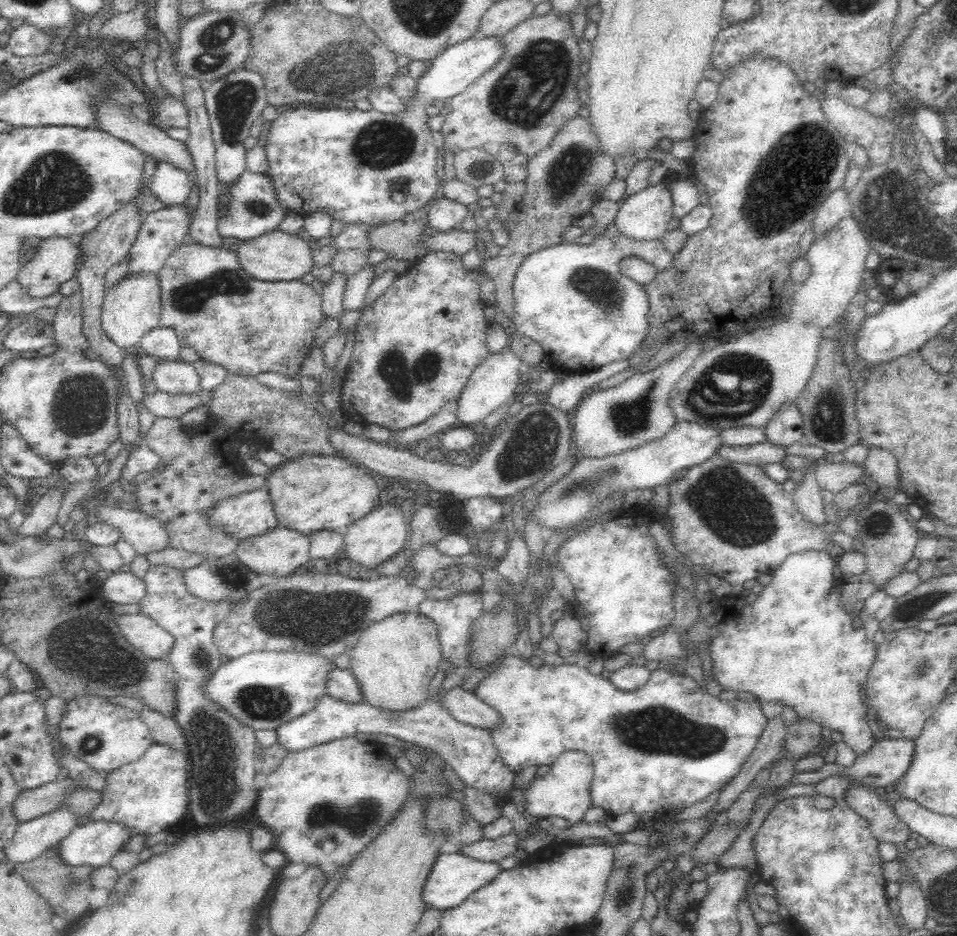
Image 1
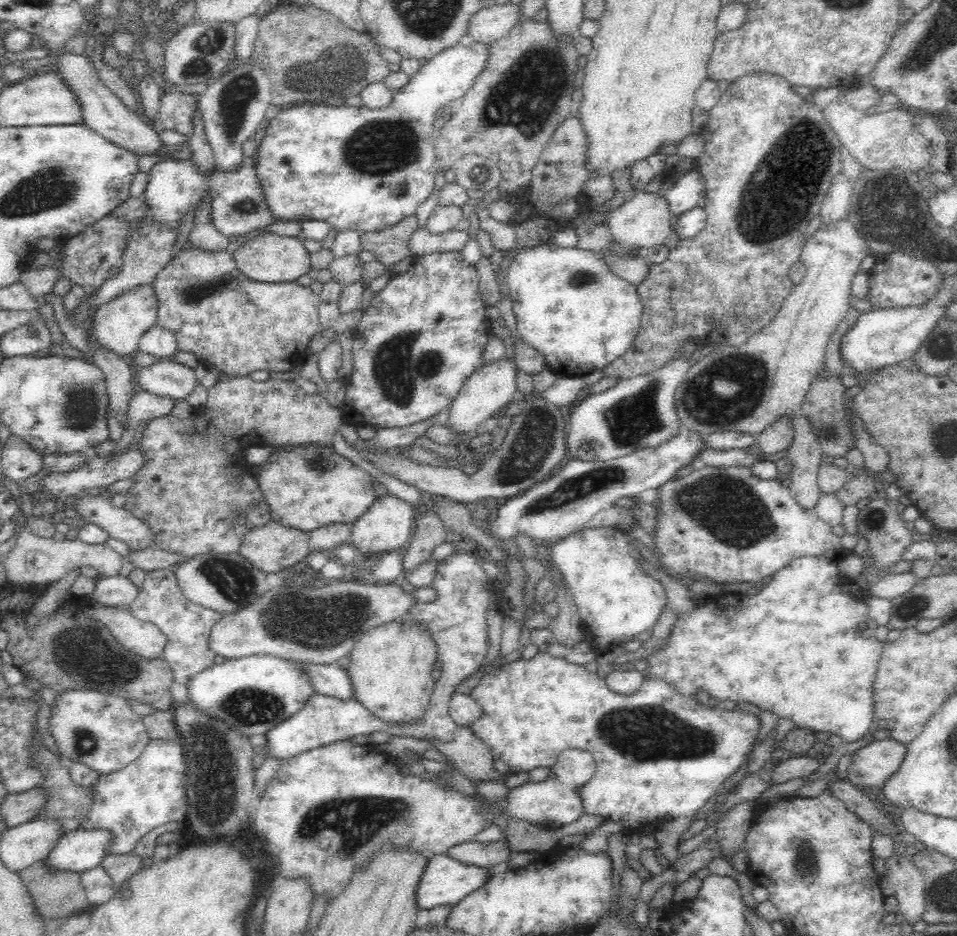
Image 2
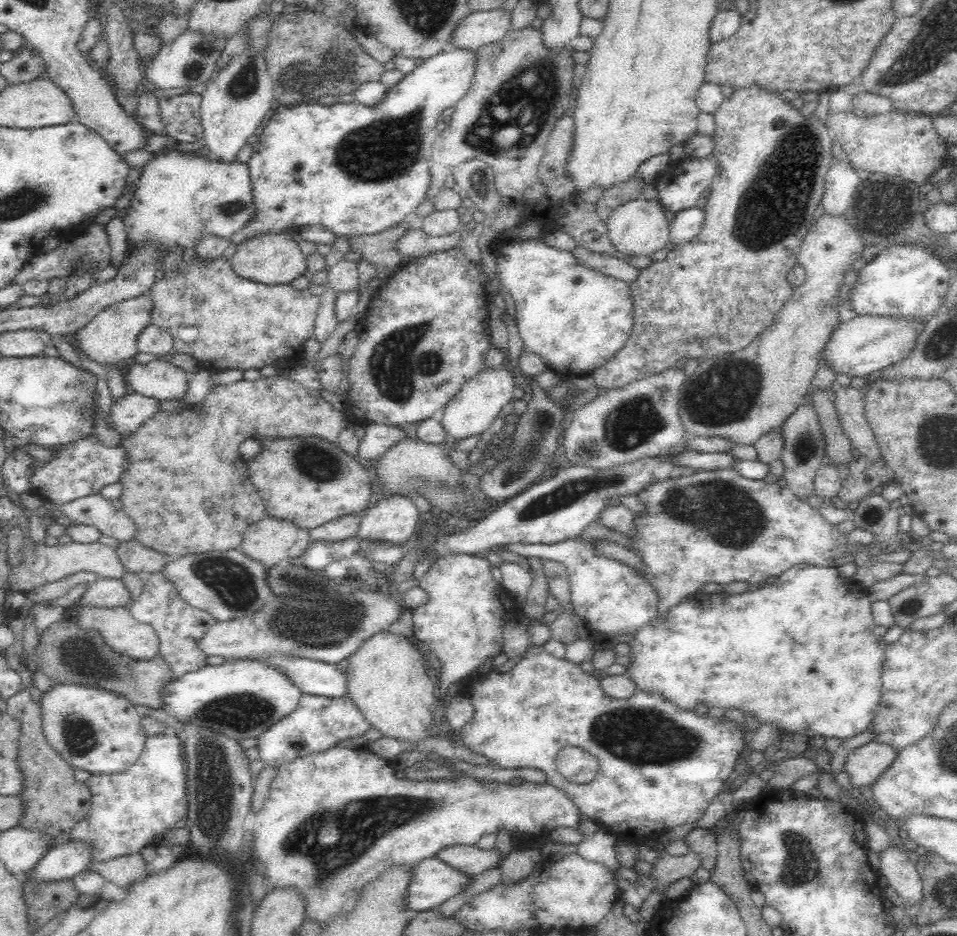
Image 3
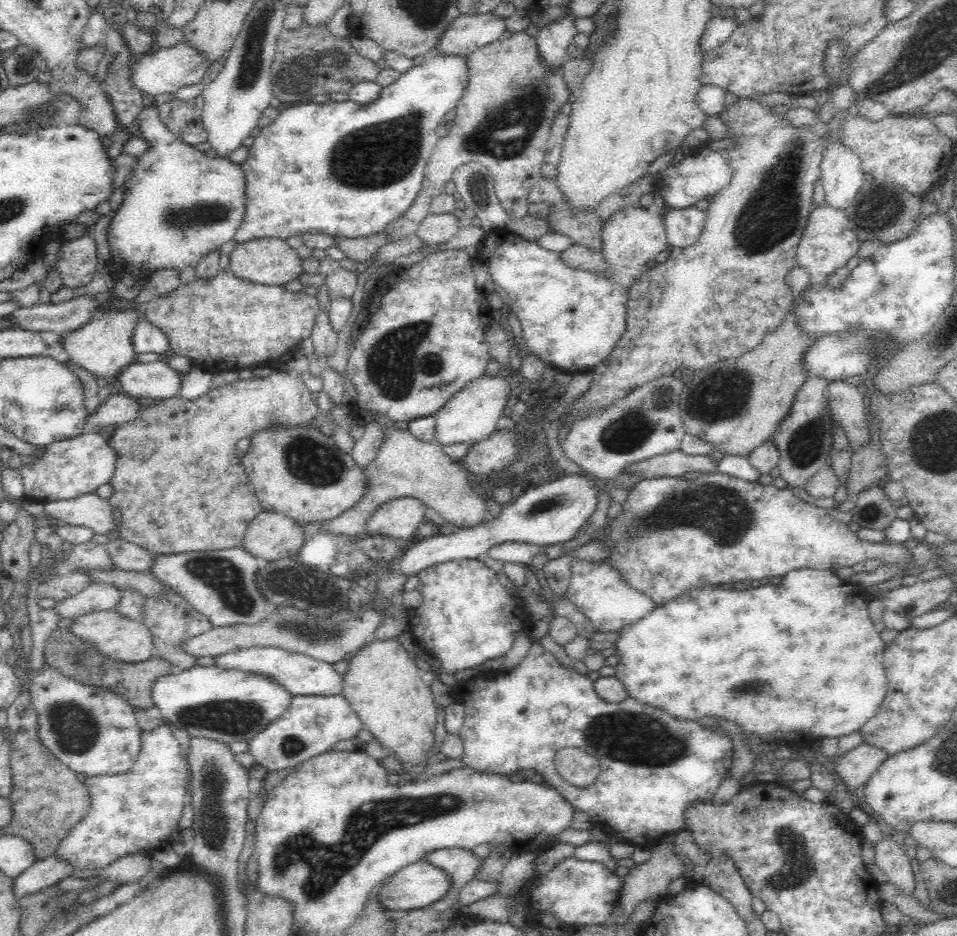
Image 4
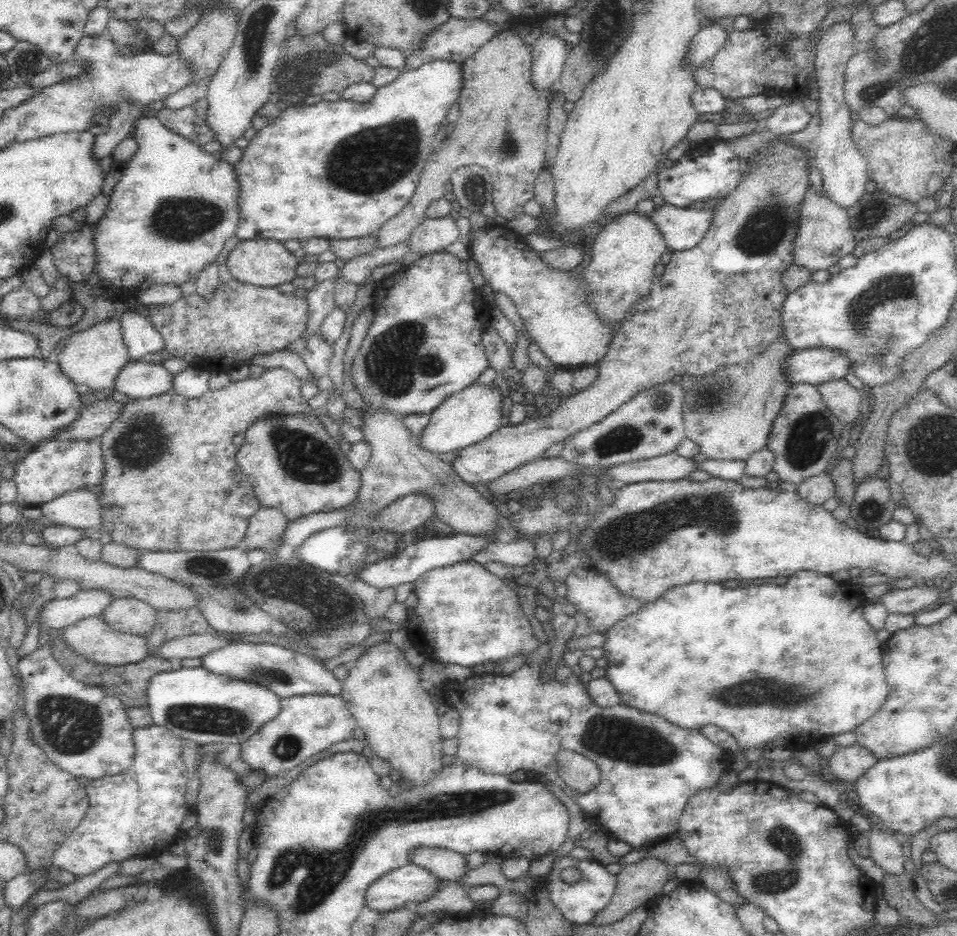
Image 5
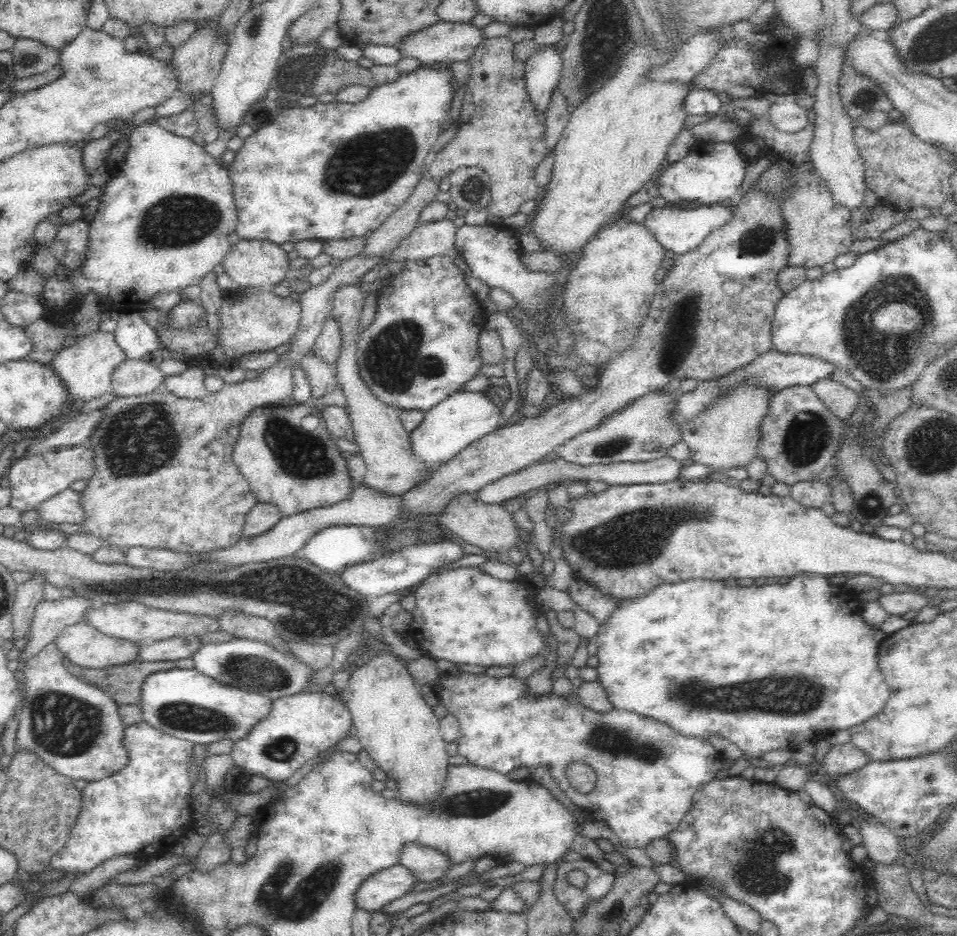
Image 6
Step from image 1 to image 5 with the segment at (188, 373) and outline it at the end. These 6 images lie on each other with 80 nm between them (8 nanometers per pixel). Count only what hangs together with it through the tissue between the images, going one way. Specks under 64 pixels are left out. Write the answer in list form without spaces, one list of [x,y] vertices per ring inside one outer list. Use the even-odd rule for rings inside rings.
[[[145,360],[128,361],[116,375],[113,388],[130,398],[173,392],[173,374],[164,365]]]

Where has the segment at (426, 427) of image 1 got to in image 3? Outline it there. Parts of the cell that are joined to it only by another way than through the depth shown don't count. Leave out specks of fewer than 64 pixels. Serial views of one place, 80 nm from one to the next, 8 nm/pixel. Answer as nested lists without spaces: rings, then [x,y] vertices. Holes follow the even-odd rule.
[[[382,423],[368,424],[366,434],[360,440],[355,457],[362,458],[362,460],[372,460],[384,455],[394,444],[398,444],[404,438],[408,438],[406,432],[395,426]]]

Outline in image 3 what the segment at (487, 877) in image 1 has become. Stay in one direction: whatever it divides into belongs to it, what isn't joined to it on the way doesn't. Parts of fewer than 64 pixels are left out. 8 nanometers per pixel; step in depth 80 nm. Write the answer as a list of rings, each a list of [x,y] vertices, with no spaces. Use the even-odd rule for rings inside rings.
[[[438,857],[421,860],[411,870],[406,903],[412,911],[426,911],[442,905],[468,886],[474,876],[467,876]]]

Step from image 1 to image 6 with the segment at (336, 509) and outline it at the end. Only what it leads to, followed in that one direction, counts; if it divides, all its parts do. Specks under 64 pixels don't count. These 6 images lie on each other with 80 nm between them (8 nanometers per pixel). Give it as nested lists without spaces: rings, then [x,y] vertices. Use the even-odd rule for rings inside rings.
[[[300,403],[294,406],[270,406],[254,408],[250,416],[240,424],[240,438],[236,440],[232,451],[232,464],[238,466],[240,474],[249,483],[260,502],[276,505],[282,517],[292,516],[313,508],[330,506],[349,497],[357,486],[352,483],[349,463],[342,458],[341,450],[330,437],[326,424],[320,420],[316,430],[304,430],[302,419],[316,415],[317,411],[310,404]]]

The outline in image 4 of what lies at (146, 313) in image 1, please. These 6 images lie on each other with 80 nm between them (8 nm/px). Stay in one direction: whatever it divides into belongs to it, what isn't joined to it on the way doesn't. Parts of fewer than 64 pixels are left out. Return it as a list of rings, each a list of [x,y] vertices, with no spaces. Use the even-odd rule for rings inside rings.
[[[128,301],[126,308],[102,311],[84,326],[65,335],[62,339],[61,349],[68,356],[67,360],[88,370],[95,377],[102,376],[109,381],[117,378],[121,369],[136,360],[131,338],[135,324],[140,320],[136,311],[138,306],[138,303]]]

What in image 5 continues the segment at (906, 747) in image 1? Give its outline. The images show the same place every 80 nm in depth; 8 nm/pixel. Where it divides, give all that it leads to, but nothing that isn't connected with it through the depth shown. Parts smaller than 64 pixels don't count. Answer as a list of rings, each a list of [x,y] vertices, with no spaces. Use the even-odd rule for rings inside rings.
[[[858,743],[850,746],[837,745],[837,749],[828,760],[830,772],[840,780],[854,782],[878,760],[867,748]]]

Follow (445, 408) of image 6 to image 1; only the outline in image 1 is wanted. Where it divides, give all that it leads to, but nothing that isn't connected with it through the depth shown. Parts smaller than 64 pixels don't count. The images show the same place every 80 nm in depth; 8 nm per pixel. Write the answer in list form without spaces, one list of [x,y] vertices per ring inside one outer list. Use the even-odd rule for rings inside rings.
[[[506,347],[502,352],[488,354],[484,362],[479,364],[469,376],[468,382],[458,396],[457,426],[479,427],[484,419],[504,405],[510,396],[515,396],[515,388],[520,383],[523,362],[513,351]]]

